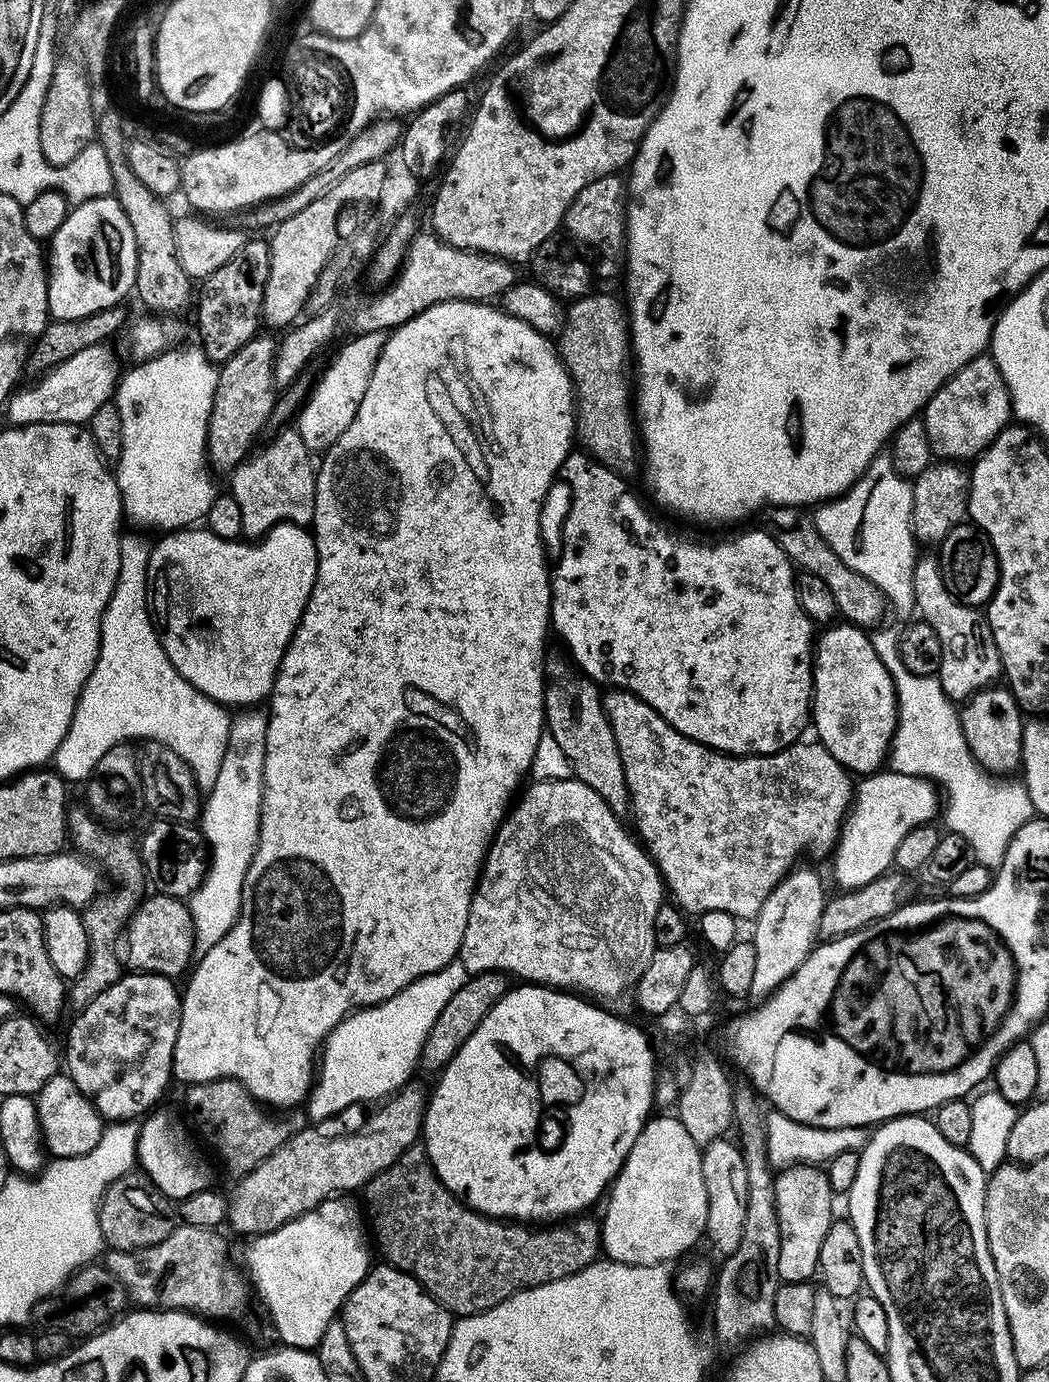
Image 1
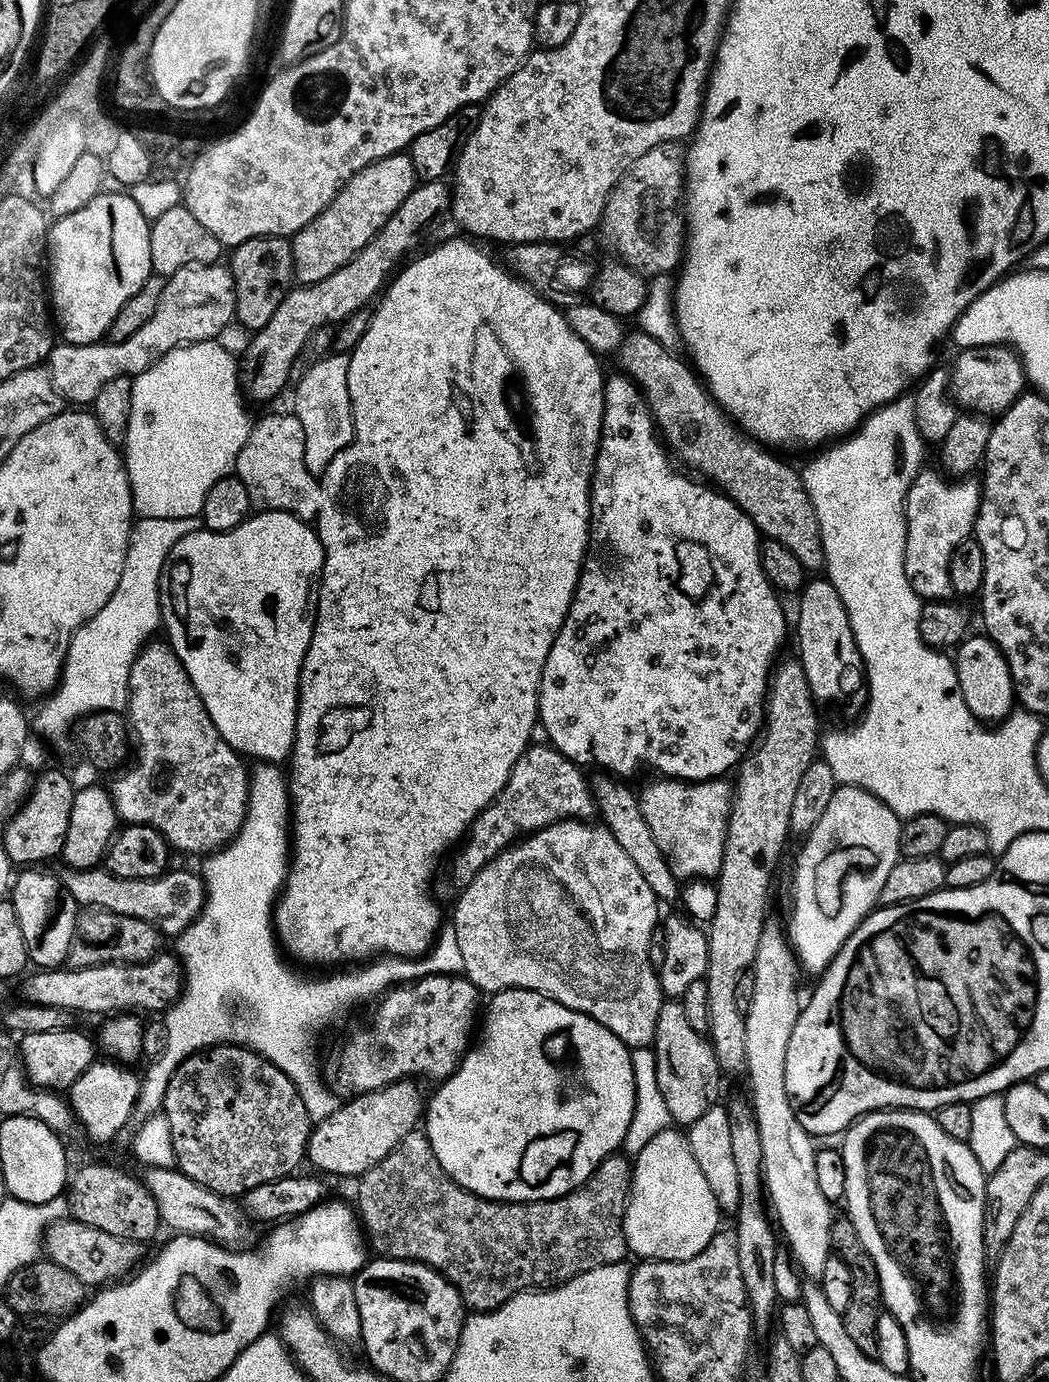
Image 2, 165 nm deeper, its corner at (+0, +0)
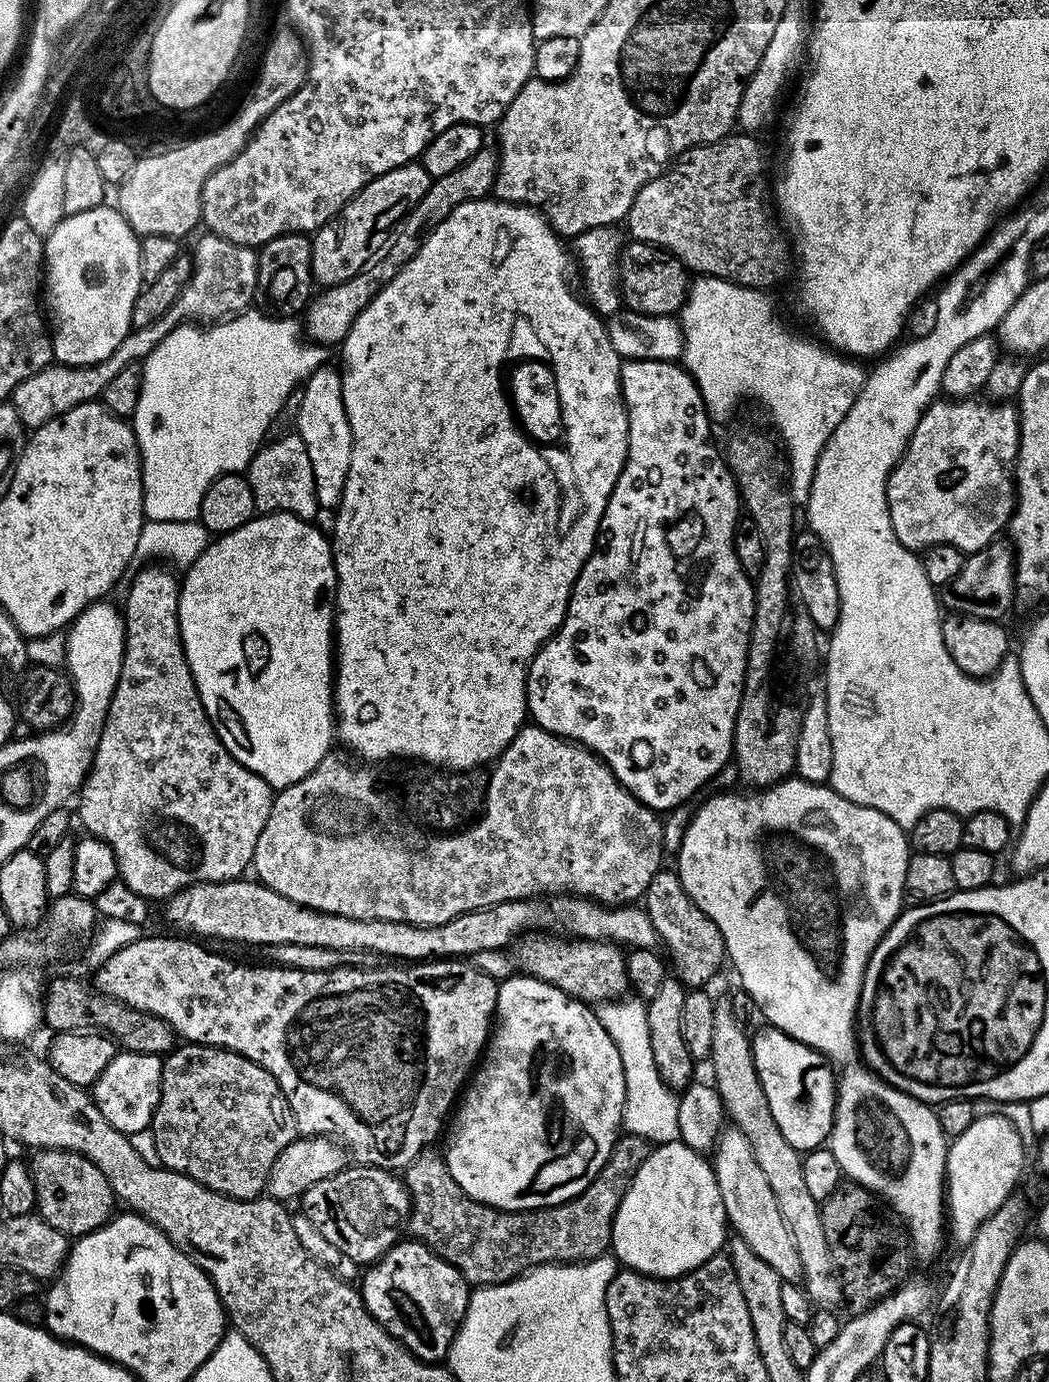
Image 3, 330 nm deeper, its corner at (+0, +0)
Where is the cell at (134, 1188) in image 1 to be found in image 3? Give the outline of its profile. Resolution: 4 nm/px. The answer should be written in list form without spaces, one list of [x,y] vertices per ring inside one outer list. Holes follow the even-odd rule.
[[[42,1148],[31,1153],[30,1171],[32,1174],[31,1189],[34,1197],[34,1208],[41,1218],[63,1236],[79,1238],[101,1228],[112,1219],[118,1208],[118,1201],[112,1192],[106,1174],[70,1150]]]

